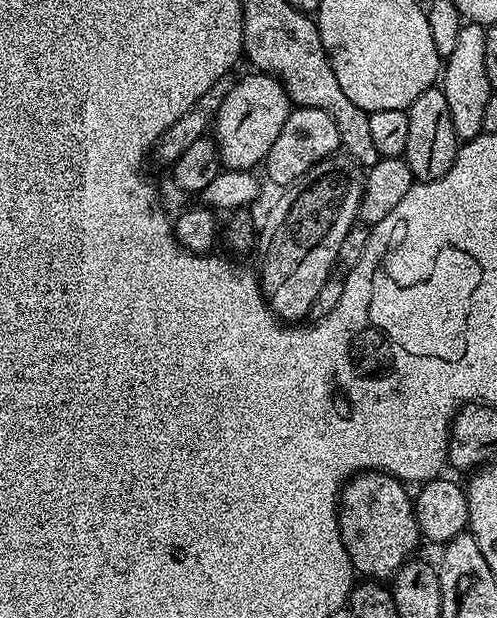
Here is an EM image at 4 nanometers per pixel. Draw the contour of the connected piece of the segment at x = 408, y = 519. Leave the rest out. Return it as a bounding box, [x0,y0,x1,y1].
[337,471,422,579]

